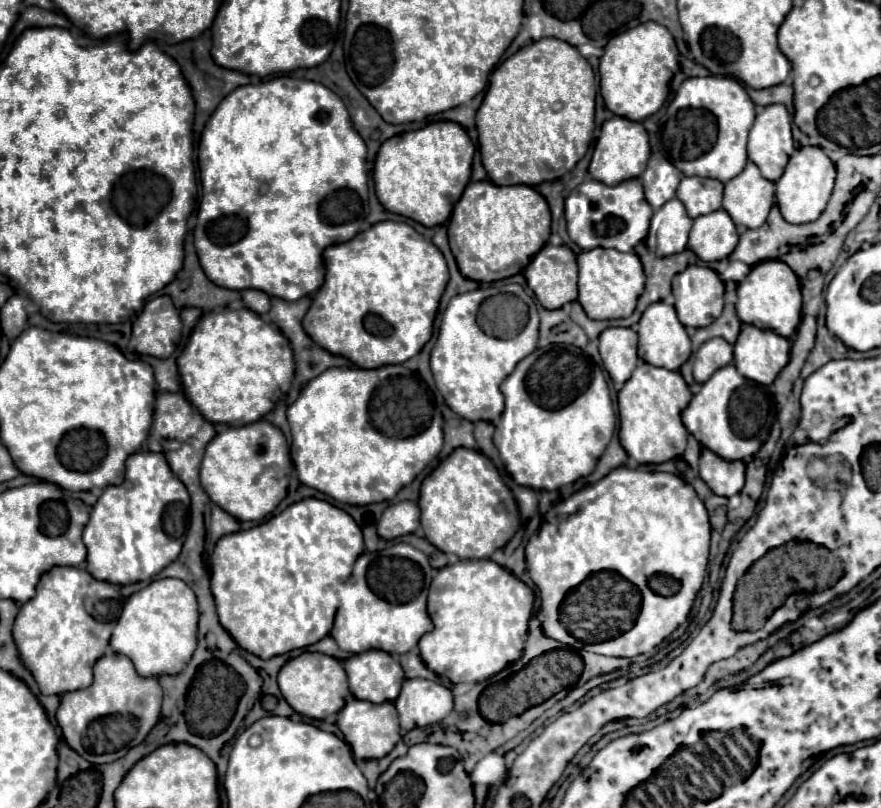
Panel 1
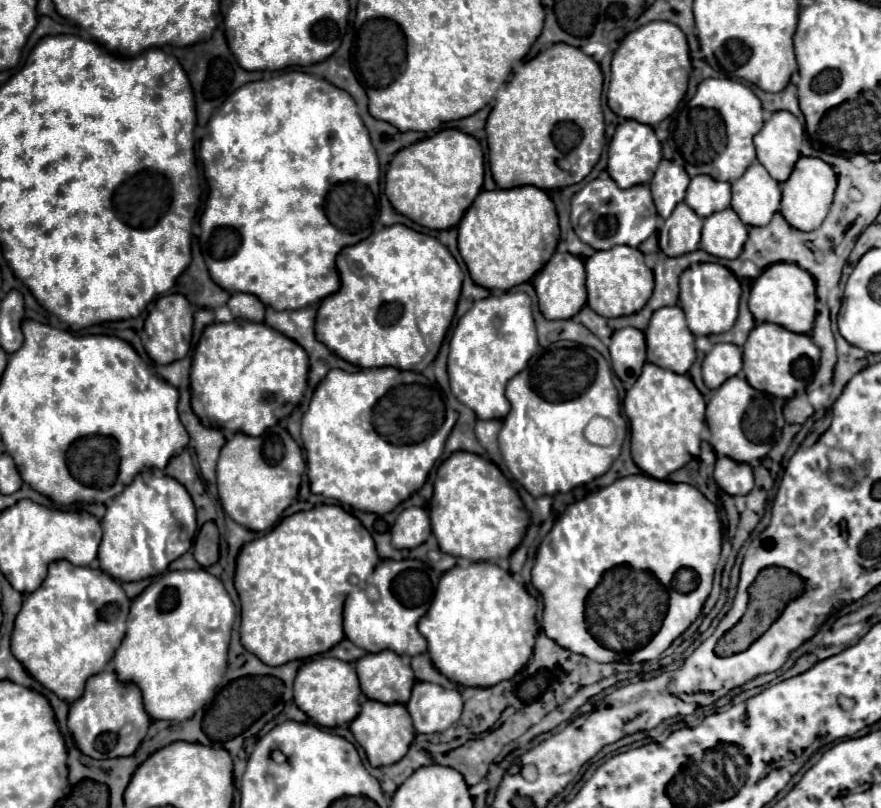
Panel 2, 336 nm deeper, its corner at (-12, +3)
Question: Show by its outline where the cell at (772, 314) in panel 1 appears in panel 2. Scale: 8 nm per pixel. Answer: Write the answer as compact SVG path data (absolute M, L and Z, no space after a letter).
M790 262L772 264L772 268L766 268L760 274L760 278L754 282L748 304L756 322L774 322L778 326L788 328L790 332L808 334L816 318L814 278L808 272L804 272L804 268L800 268L798 264L790 264Z

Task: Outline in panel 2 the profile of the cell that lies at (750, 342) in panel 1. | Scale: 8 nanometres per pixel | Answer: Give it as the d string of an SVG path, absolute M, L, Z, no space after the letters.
M756 324L750 332L746 344L742 346L744 352L744 374L752 388L772 394L776 398L792 398L800 394L806 384L810 382L810 374L818 370L820 362L820 348L812 342L808 334L790 332L778 324Z

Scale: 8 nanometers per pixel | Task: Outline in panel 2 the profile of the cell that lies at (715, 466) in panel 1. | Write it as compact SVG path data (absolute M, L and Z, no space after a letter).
M718 458L714 480L724 492L732 496L736 494L744 496L754 488L752 468L748 464L736 464L736 460L728 460L728 458Z

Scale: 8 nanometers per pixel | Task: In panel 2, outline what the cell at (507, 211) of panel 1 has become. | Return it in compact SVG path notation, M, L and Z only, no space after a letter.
M536 186L492 190L492 192L482 190L458 224L458 248L468 266L468 272L478 286L484 286L488 290L494 290L494 288L510 290L522 282L530 282L534 274L540 272L544 264L550 260L550 256L554 254L558 238L560 238L558 216L556 216L554 202L548 198L544 190Z

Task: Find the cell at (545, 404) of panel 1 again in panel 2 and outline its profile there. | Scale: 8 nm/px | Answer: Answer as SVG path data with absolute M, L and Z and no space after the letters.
M556 342L534 356L506 386L512 408L498 436L502 458L514 480L532 496L570 492L606 474L620 454L626 420L620 412L612 370L594 348Z

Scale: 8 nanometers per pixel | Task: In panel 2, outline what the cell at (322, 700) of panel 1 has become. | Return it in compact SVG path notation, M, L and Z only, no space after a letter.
M314 658L302 664L294 680L293 700L318 726L334 728L352 722L360 712L360 684L354 666L350 668L348 662L342 662L338 658Z

